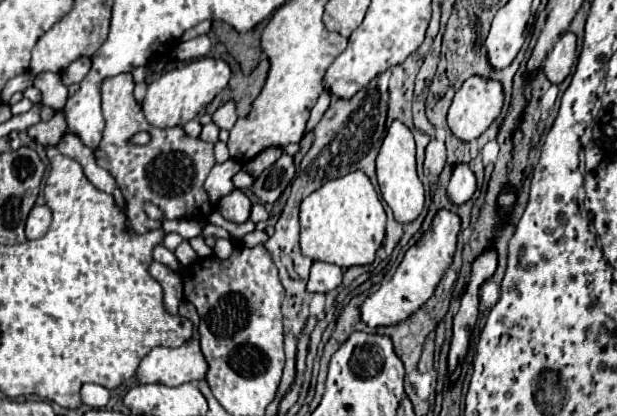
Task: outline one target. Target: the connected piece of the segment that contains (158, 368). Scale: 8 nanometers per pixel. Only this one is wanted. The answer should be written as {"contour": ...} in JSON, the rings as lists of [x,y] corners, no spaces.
{"contour":[[[181,301],[179,305],[179,315],[187,317],[193,323],[193,335],[188,343],[177,347],[177,349],[151,349],[143,359],[141,365],[137,369],[137,380],[140,384],[163,383],[169,387],[187,383],[187,381],[199,381],[205,379],[207,373],[207,361],[201,353],[198,327],[200,323],[199,315],[195,311],[195,307],[189,301]]]}

